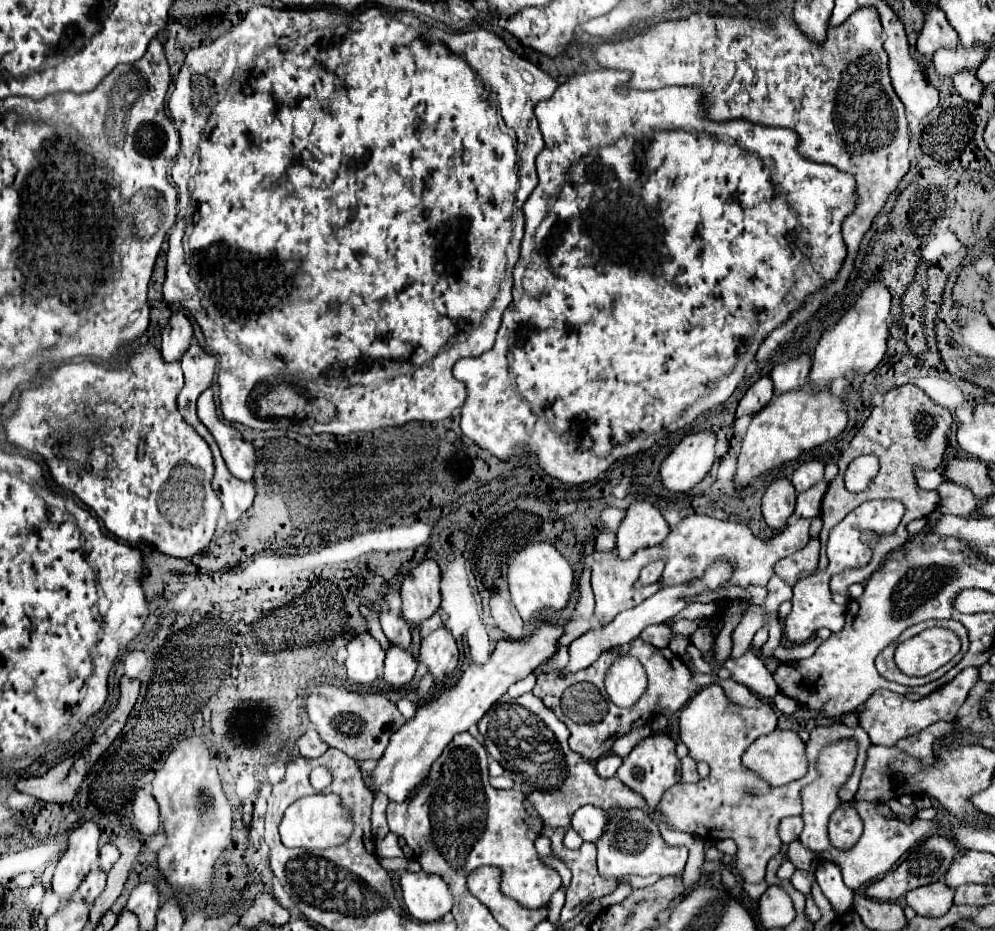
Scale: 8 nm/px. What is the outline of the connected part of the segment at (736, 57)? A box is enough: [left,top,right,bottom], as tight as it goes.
[591,7,909,297]

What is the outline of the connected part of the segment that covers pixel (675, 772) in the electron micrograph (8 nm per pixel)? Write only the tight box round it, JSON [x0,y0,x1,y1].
[617,733,681,813]

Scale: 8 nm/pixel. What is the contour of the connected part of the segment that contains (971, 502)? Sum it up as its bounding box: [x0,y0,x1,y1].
[937,481,979,517]

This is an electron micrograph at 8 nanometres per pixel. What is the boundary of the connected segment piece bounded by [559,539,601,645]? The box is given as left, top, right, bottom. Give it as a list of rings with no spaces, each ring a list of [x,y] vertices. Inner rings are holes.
[[[589,539],[583,547],[583,561],[581,561],[583,571],[581,571],[581,577],[577,581],[579,599],[577,599],[577,605],[575,605],[575,611],[573,611],[571,619],[567,621],[565,635],[559,639],[559,645],[569,645],[571,641],[581,637],[583,633],[601,627],[599,620],[594,618],[595,599],[591,588],[591,567],[587,563],[593,549],[595,549],[595,541]]]

